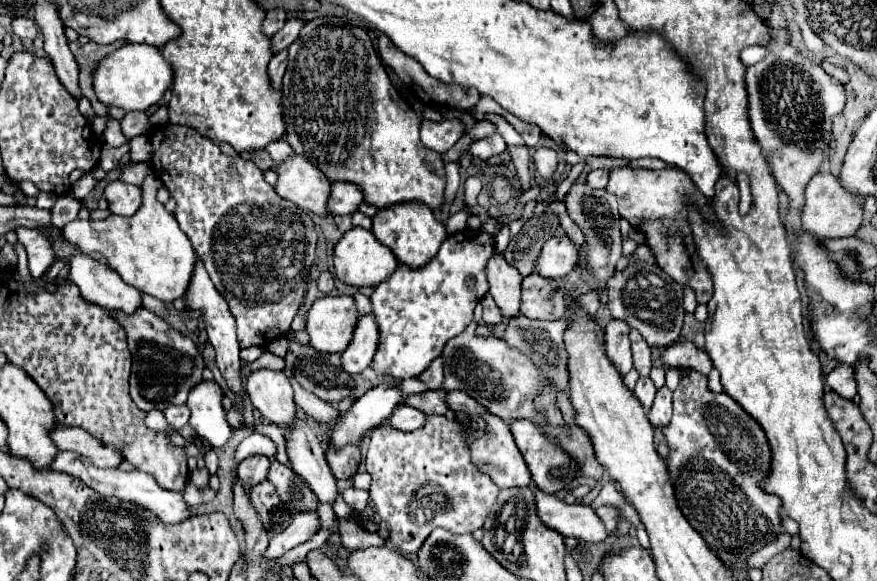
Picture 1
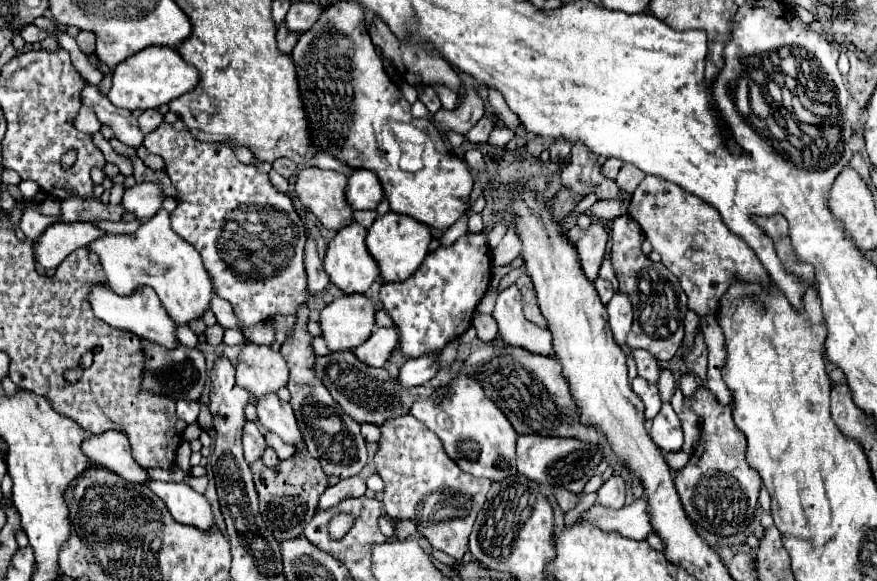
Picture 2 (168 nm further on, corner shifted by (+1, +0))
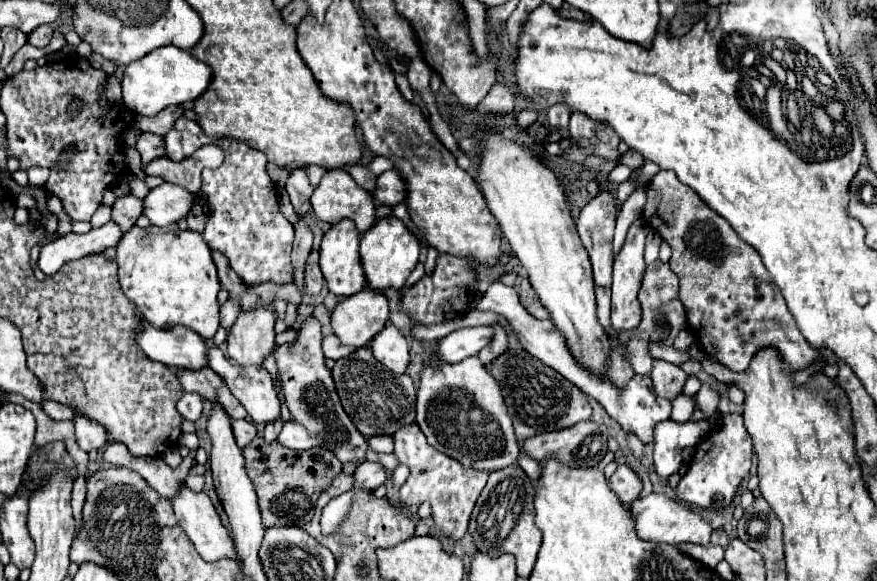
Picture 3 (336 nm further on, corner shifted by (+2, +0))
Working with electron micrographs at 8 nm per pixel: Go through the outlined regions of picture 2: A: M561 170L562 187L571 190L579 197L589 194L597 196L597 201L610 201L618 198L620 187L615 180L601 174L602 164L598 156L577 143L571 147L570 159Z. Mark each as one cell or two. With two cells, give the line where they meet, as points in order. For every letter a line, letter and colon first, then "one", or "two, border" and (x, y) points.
A: one

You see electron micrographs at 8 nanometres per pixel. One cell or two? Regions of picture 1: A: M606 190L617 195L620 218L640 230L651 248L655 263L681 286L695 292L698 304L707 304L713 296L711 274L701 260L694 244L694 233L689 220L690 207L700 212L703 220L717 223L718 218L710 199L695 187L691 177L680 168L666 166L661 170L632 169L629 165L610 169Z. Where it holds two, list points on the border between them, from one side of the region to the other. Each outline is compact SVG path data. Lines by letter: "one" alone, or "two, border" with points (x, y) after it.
A: one

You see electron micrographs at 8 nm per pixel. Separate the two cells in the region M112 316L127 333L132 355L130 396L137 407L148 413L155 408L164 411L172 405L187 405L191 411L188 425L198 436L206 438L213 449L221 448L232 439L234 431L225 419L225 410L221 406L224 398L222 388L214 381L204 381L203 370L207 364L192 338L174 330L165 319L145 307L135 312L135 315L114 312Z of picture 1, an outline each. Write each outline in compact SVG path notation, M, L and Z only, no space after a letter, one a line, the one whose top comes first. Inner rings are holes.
M145 307L135 312L135 315L114 312L112 316L122 324L127 333L132 355L130 396L137 407L148 413L155 408L164 411L172 405L186 405L189 392L204 381L203 370L207 366L197 344Z
M201 381L189 392L186 405L191 411L188 425L198 436L206 438L213 449L221 448L234 437L221 406L222 388L214 381Z

